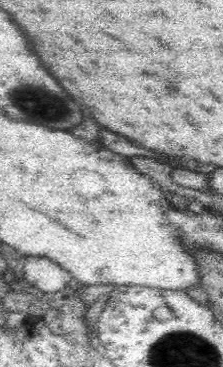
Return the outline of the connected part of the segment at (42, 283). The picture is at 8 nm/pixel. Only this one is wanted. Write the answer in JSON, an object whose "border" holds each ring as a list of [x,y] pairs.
{"border":[[[24,256],[22,272],[26,286],[53,295],[76,284],[72,273],[45,256]]]}

